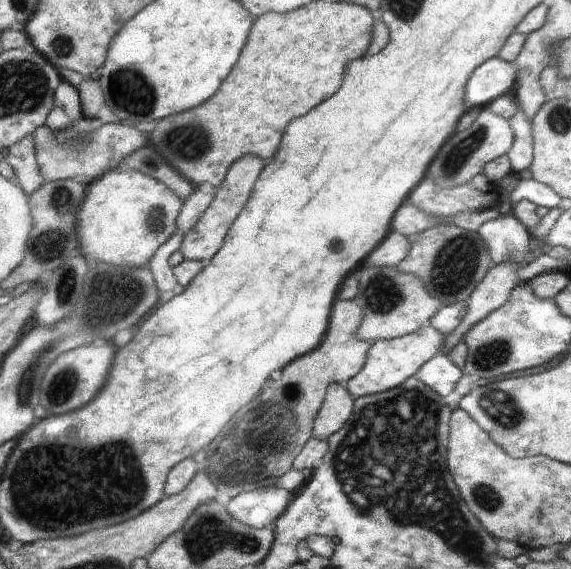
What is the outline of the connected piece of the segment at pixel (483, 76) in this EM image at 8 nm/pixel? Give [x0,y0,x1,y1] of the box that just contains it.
[467,59,516,107]

